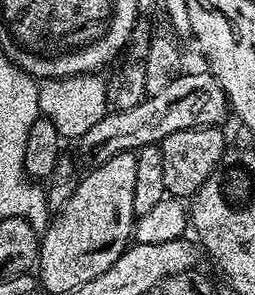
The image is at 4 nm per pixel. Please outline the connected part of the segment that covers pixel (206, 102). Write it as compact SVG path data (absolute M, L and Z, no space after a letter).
M181 72L177 78L170 80L170 84L166 84L166 88L162 88L162 92L147 95L134 108L112 110L104 114L75 143L74 154L79 165L84 168L102 165L119 153L157 145L163 138L170 136L170 132L182 132L186 128L199 126L220 126L223 118L230 114L228 96L211 72L203 73Z

